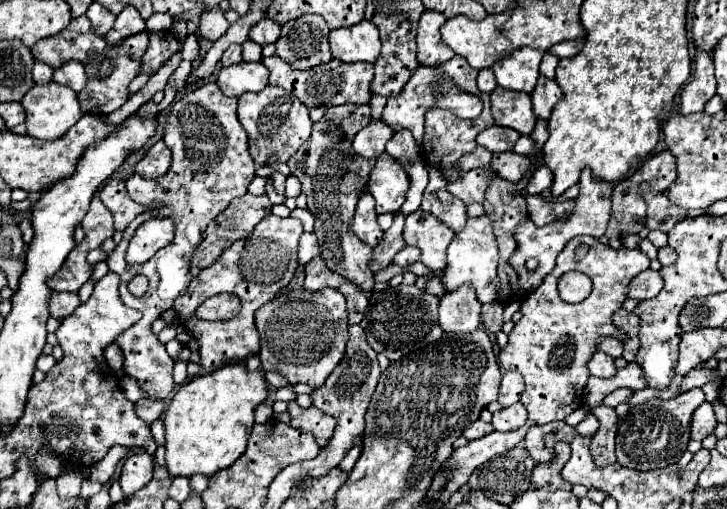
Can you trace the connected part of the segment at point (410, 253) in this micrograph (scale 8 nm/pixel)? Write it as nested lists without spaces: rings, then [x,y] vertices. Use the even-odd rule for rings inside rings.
[[[406,246],[404,250],[400,250],[400,252],[396,254],[394,264],[398,264],[400,268],[408,268],[410,264],[414,264],[414,262],[418,262],[418,260],[420,260],[420,250],[416,250],[416,248],[412,248],[412,246]]]

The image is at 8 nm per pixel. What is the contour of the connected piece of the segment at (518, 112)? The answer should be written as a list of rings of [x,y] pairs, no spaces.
[[[498,86],[490,94],[490,98],[492,98],[492,116],[498,126],[512,128],[520,134],[532,134],[536,126],[536,116],[532,114],[532,102],[528,94]]]

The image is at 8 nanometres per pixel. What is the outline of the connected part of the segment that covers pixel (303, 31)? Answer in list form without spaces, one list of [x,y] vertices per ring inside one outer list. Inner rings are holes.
[[[300,16],[282,26],[282,36],[276,42],[276,54],[298,70],[332,60],[328,46],[328,26],[320,16]]]

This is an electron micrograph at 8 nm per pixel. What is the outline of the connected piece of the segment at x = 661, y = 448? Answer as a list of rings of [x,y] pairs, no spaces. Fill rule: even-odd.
[[[694,388],[688,394],[680,394],[678,398],[670,398],[670,400],[652,398],[644,404],[634,406],[622,418],[620,430],[616,434],[618,464],[636,470],[656,470],[676,464],[680,456],[686,452],[686,446],[690,442],[692,414],[702,402],[704,402],[704,392],[700,388]]]

